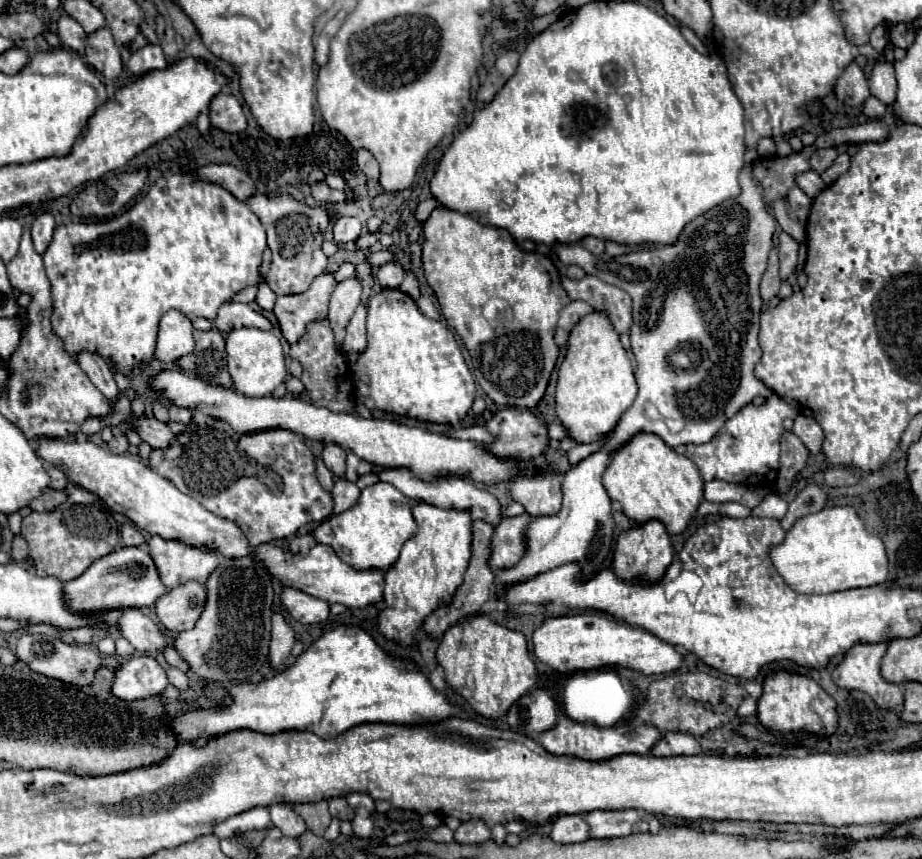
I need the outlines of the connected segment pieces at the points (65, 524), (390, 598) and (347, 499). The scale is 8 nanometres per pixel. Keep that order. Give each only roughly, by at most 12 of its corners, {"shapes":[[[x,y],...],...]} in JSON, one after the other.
{"shapes":[[[69,483],[53,513],[23,517],[37,575],[77,579],[119,531]],[[427,503],[385,573],[379,631],[409,645],[471,559],[471,513]],[[347,479],[333,487],[333,513],[357,503],[361,489]]]}

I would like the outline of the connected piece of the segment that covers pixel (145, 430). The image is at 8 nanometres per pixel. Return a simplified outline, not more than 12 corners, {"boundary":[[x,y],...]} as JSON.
{"boundary":[[147,415],[129,423],[153,449],[167,449],[177,435]]}

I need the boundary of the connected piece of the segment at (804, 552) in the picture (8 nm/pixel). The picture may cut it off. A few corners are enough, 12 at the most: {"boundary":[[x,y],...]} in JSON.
{"boundary":[[853,507],[795,521],[769,559],[797,593],[887,581]]}

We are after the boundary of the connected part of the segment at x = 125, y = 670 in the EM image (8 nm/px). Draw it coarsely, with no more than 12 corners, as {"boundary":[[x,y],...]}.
{"boundary":[[133,655],[117,671],[113,695],[135,701],[163,693],[157,657]]}

